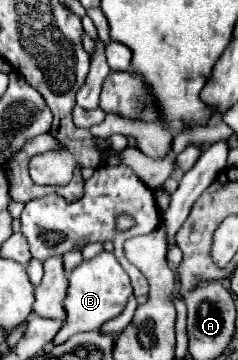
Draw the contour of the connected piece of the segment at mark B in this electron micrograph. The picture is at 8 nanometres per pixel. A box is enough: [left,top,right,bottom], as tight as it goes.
[54,252,132,344]

